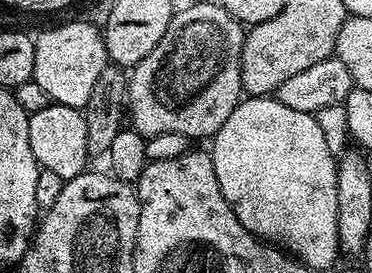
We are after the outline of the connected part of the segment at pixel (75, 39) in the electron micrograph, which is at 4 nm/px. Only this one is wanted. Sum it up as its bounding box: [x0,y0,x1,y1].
[32,21,110,109]

